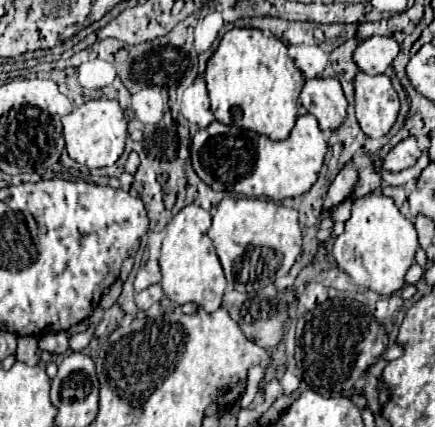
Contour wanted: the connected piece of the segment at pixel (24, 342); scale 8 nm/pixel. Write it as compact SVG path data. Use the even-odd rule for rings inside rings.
M20 336L18 338L16 360L24 360L28 364L36 364L38 358L40 358L40 348L36 346L36 338L34 336Z

